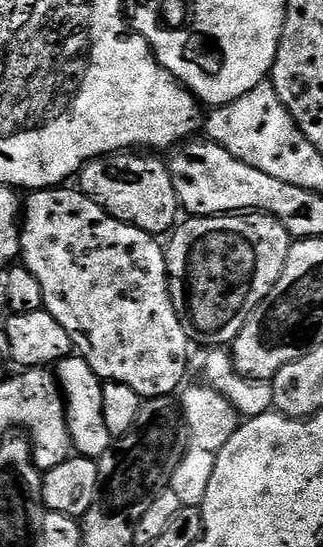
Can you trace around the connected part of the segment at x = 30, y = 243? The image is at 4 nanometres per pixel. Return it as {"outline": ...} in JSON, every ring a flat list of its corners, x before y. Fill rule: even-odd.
{"outline":[[68,189,34,190,27,195,22,206,19,261,42,284,44,309,70,332,75,353,94,368,101,380,126,384,142,400,175,395,188,374,190,339,174,308,165,247,142,228,134,228,98,208,80,189]]}

